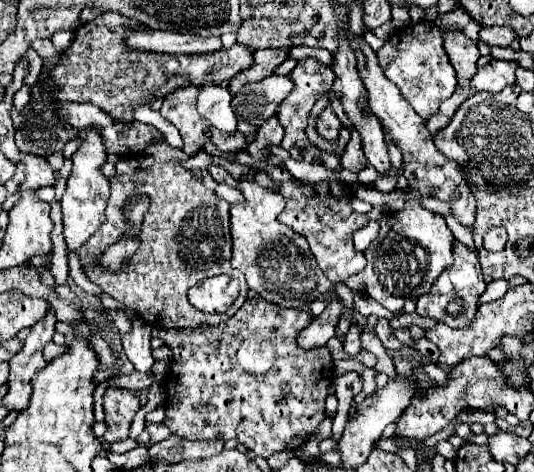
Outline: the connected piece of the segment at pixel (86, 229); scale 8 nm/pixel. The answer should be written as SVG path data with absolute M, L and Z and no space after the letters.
M86 128L80 132L82 144L72 154L72 174L68 178L68 188L62 198L62 220L64 220L64 238L68 250L78 250L106 220L104 210L108 202L110 182L102 174L102 164L106 162L106 146L102 144L100 132L94 132L94 128Z

